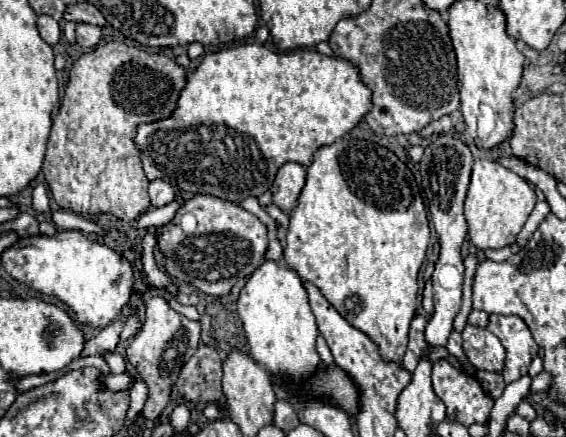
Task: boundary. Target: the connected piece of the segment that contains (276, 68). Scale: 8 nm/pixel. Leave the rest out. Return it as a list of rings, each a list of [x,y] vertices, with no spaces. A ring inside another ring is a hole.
[[[258,43],[236,45],[236,47],[228,47],[228,49],[216,51],[216,53],[206,53],[202,63],[192,73],[188,73],[186,85],[180,91],[176,109],[172,111],[172,117],[166,117],[164,121],[152,121],[152,123],[138,125],[136,127],[134,145],[136,145],[138,153],[140,153],[142,169],[144,169],[146,177],[148,177],[148,181],[162,179],[162,181],[170,183],[172,187],[176,183],[176,189],[180,193],[202,193],[202,195],[212,195],[212,197],[218,197],[218,199],[224,199],[224,201],[230,201],[230,203],[240,203],[240,201],[244,201],[248,197],[260,197],[262,193],[266,193],[272,187],[272,183],[274,183],[276,171],[284,163],[294,161],[294,163],[300,163],[300,165],[308,167],[312,163],[312,155],[314,155],[314,151],[318,147],[334,143],[336,139],[340,139],[344,133],[352,131],[358,125],[358,121],[370,109],[370,97],[372,97],[372,91],[360,81],[358,69],[352,67],[348,61],[344,61],[340,57],[326,57],[326,55],[314,51],[314,49],[296,49],[296,51],[288,51],[288,53],[274,53],[274,51],[270,51],[270,49],[266,49],[264,45],[258,45]],[[256,149],[260,149],[260,153],[262,153],[260,157],[264,159],[266,167],[256,167]]]

